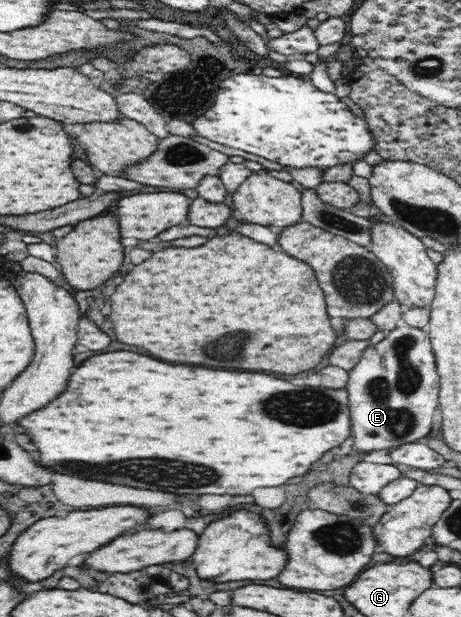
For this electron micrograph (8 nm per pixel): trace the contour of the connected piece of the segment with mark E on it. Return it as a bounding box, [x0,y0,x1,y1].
[345,323,440,453]

